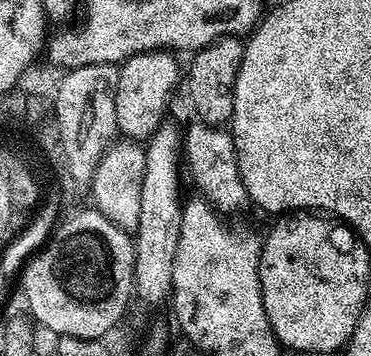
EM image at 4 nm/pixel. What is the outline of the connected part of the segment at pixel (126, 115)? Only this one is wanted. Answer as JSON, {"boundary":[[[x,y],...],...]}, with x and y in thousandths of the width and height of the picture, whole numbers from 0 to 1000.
{"boundary":[[[453,140],[388,143],[323,180],[310,250],[310,329],[315,365],[334,388],[396,396],[447,337],[445,309],[466,267],[466,242],[491,230],[493,188],[477,180],[480,157]]]}

